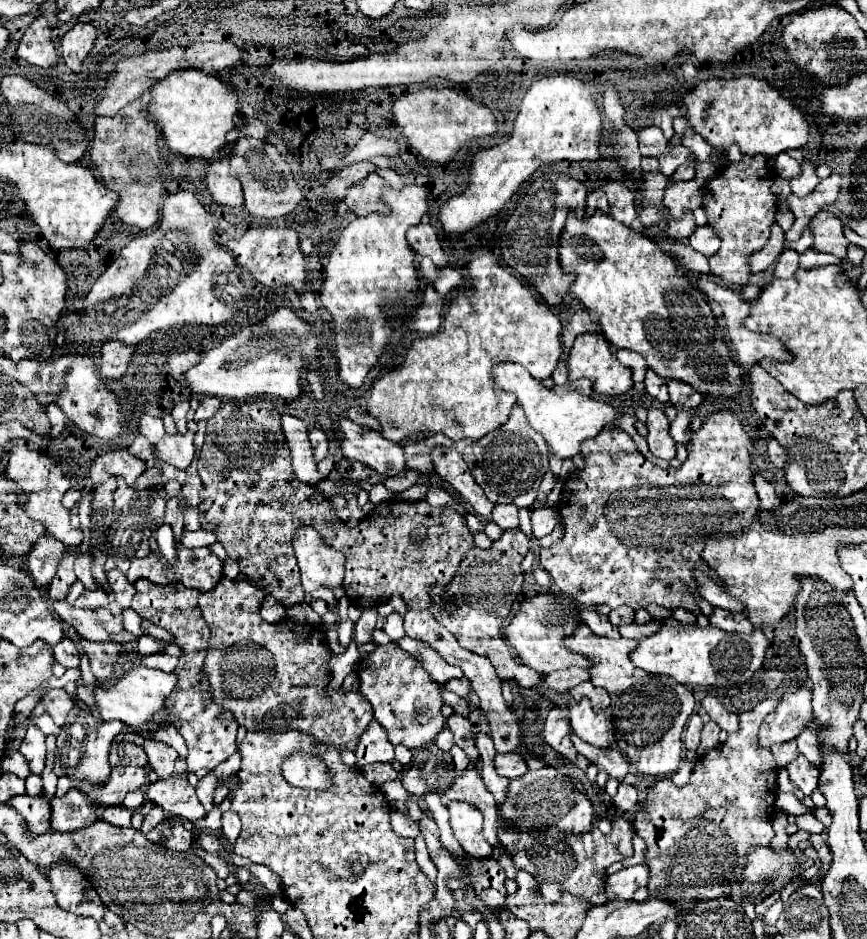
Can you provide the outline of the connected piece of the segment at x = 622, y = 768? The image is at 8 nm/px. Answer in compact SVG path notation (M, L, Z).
M570 733L570 739L572 739L572 745L576 747L576 751L580 751L580 755L584 755L588 761L592 761L598 769L604 769L610 777L622 781L624 775L630 771L626 759L616 749L592 747L590 743L584 743L576 733Z

